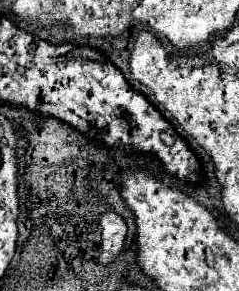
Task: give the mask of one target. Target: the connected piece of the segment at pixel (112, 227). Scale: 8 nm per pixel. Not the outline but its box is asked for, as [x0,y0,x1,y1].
[97,211,127,265]

